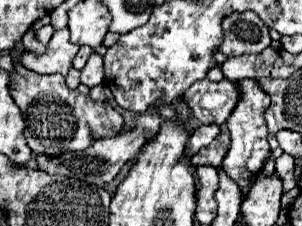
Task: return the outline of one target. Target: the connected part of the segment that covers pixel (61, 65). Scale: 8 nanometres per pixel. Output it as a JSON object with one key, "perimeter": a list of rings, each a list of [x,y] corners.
{"perimeter":[[[60,28],[54,32],[52,40],[48,42],[48,50],[44,54],[25,52],[22,65],[38,74],[62,74],[66,76],[72,68],[72,60],[78,54],[80,46],[70,42],[70,30]]]}

